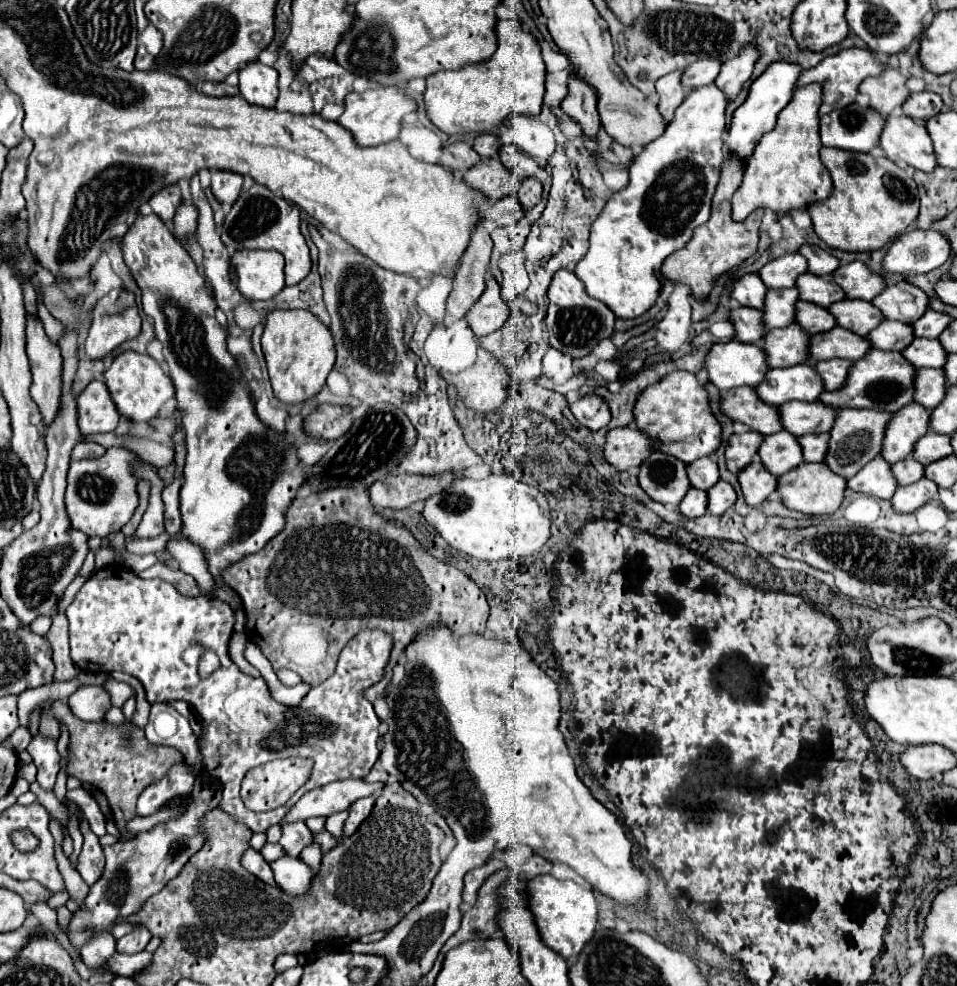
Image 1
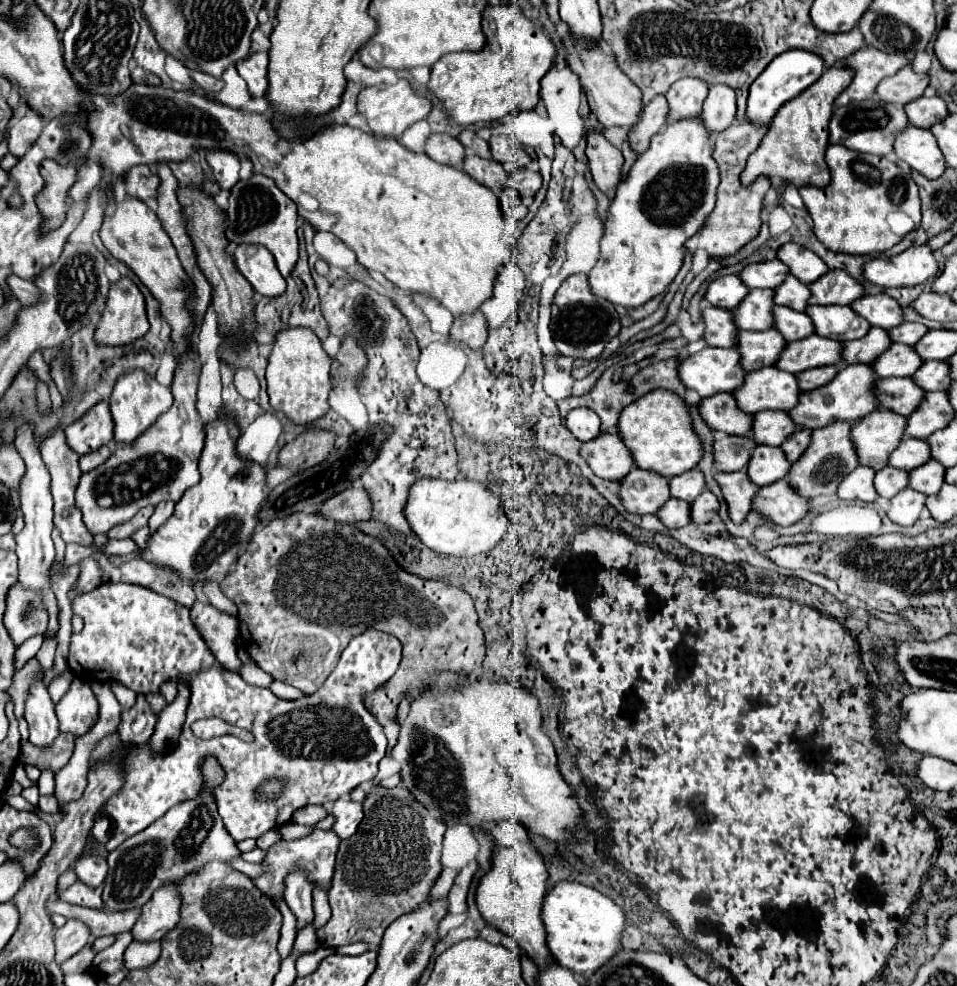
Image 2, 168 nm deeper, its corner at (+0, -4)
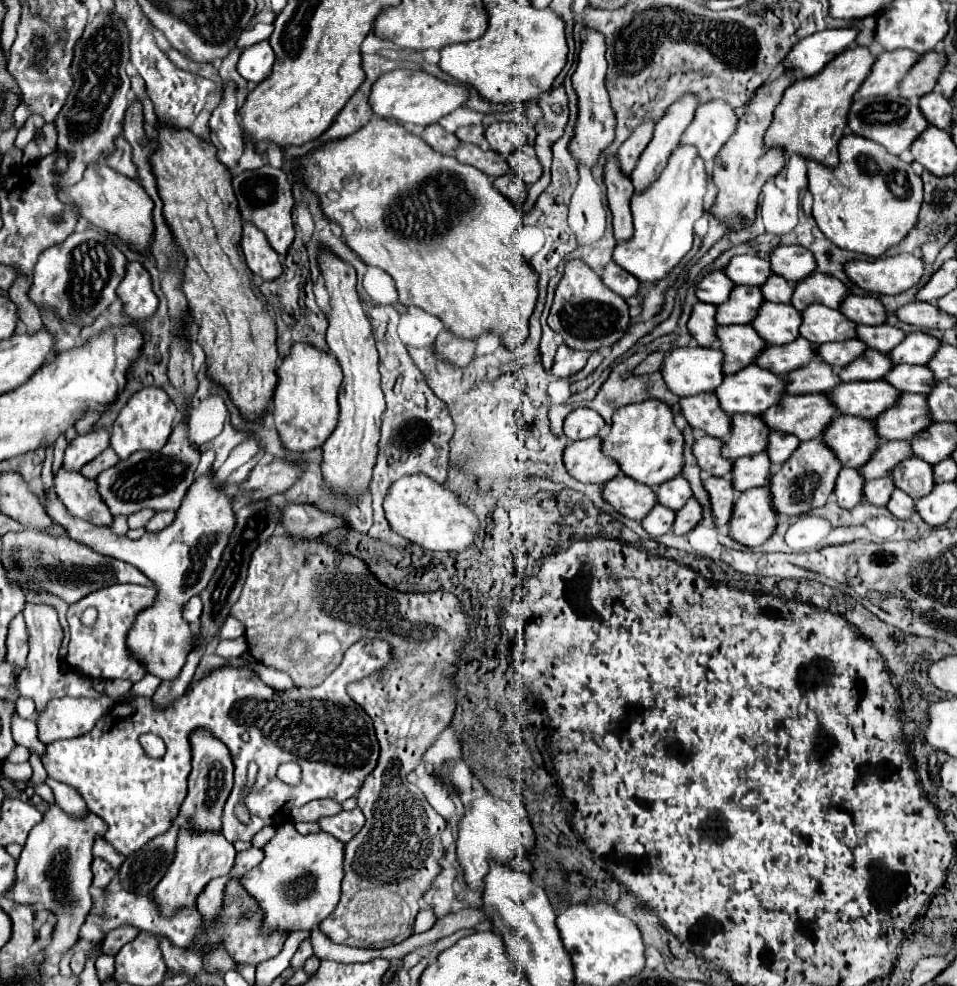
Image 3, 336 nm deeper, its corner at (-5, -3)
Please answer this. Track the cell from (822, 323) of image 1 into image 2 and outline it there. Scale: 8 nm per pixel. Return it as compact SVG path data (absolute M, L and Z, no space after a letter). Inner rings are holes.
M777 305L773 307L773 327L783 335L787 343L809 337L813 333L813 323L805 313Z

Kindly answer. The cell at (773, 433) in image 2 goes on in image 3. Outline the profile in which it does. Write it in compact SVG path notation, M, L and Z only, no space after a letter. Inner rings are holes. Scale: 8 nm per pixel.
M734 414L732 416L732 436L722 448L722 456L740 458L752 456L766 450L766 438L772 430L766 430L766 422L762 422L756 414Z

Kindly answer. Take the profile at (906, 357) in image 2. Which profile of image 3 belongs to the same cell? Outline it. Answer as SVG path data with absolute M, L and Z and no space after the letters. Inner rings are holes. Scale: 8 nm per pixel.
M866 350L856 362L840 370L842 382L854 382L854 380L882 380L886 372L890 372L894 364L890 362L888 354L882 354L878 350Z

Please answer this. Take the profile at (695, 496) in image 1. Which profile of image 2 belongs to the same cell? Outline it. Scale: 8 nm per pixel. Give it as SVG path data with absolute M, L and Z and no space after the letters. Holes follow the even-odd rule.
M669 499L655 515L669 529L677 529L677 527L683 527L683 525L689 525L689 505L681 503L679 499Z

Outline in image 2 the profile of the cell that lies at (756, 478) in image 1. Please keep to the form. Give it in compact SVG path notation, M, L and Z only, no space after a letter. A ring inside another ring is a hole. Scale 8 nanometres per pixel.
M745 471L715 473L715 481L719 483L721 493L727 501L729 519L739 525L745 519L745 515L751 511L753 495L757 493L759 487L753 487L753 483L749 483L749 479L745 479Z

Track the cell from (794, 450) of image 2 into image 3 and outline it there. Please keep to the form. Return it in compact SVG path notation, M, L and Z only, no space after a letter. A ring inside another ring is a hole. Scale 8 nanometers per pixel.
M772 432L770 434L770 442L768 442L768 456L772 462L772 472L776 472L782 462L786 462L786 458L790 458L790 454L798 448L800 440L794 438L794 434L778 434Z

